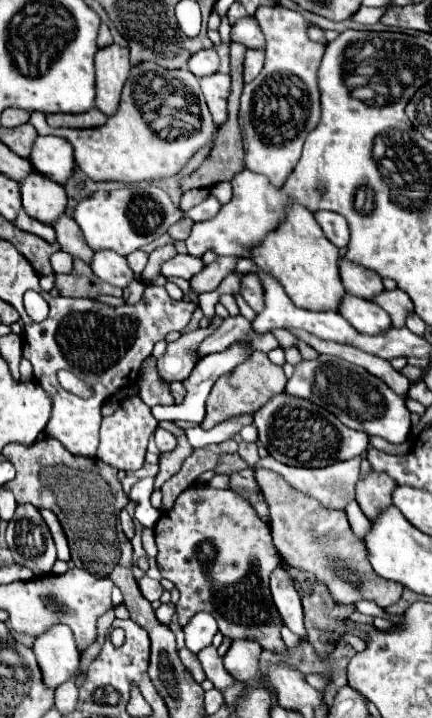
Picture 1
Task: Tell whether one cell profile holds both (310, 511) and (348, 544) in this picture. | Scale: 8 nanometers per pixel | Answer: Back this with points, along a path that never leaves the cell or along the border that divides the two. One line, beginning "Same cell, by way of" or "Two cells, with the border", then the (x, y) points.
Same cell, by way of (331, 523)

